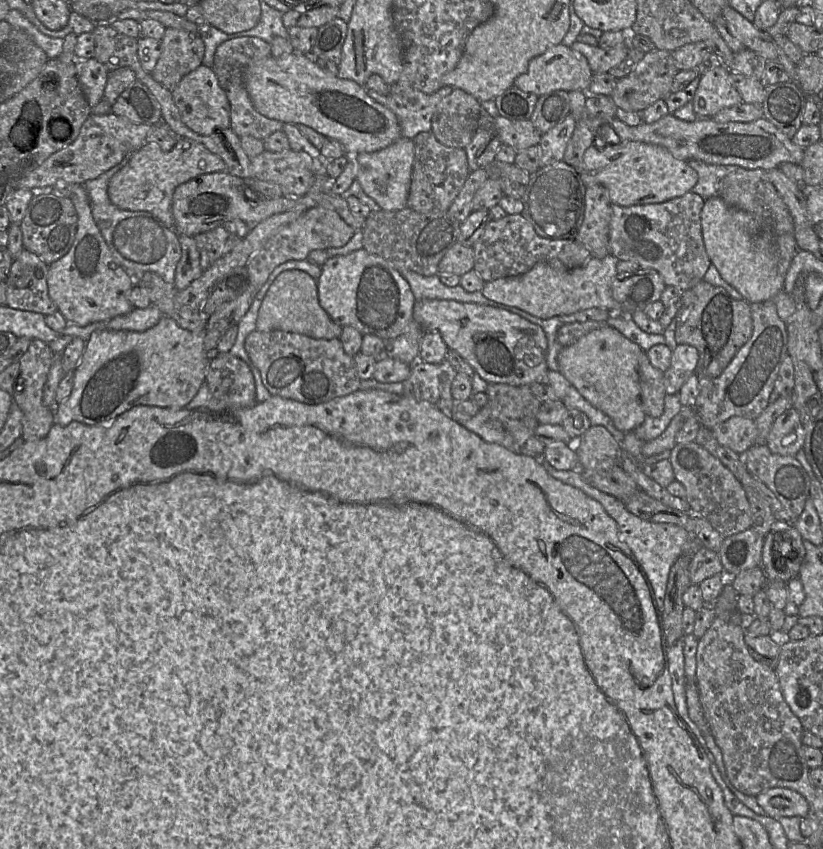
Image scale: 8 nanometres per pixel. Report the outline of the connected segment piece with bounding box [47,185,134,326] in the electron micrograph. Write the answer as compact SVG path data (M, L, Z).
M72 185L70 200L78 216L78 226L70 250L48 268L48 294L69 325L87 326L110 320L133 310L128 296L134 287L134 277L113 257L91 212L83 185Z

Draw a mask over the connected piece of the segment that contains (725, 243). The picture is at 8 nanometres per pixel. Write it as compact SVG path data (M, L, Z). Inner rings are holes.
M719 196L705 200L701 211L701 227L705 250L711 263L747 302L773 300L784 289L786 273L799 250L793 233L767 240L751 214L728 206Z

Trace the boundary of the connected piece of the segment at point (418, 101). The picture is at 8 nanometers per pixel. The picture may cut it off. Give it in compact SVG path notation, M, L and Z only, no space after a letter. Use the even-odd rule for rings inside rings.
M395 83L390 85L388 95L374 90L367 90L366 94L396 115L402 137L413 139L420 132L431 131L431 119L437 104L454 88L442 86L437 92L426 94L410 85Z

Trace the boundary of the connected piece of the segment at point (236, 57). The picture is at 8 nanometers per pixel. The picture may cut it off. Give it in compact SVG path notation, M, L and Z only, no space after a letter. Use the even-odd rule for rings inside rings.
M249 36L226 40L215 51L212 69L230 103L230 128L239 137L252 136L264 140L283 129L283 122L267 118L254 108L243 80L243 73L248 65L269 56L271 56L270 44L263 39Z

